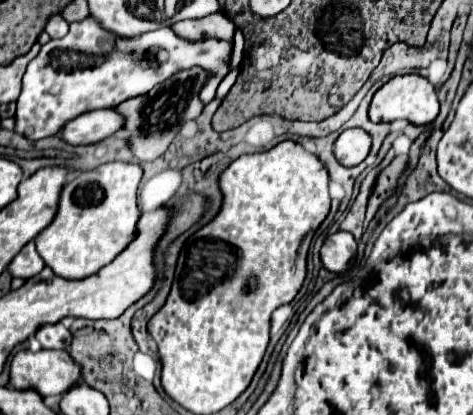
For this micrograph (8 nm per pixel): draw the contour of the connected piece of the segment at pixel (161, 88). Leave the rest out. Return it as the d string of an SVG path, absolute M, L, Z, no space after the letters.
M194 66L188 70L178 70L166 82L156 84L148 94L124 100L122 104L112 108L114 112L124 116L122 130L126 130L130 134L128 146L138 162L152 162L152 160L160 158L168 150L172 140L178 136L180 126L186 120L194 120L200 116L204 104L200 102L198 94L210 76L212 74L208 70L204 72L204 68L200 68L200 66Z

